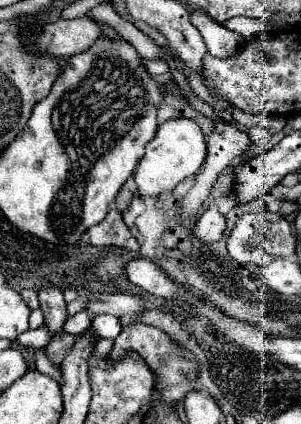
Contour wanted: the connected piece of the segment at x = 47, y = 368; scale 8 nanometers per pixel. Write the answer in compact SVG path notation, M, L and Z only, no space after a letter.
M37 349L35 351L35 357L36 357L35 360L36 369L41 373L52 377L57 382L60 382L60 380L62 379L61 374L59 370L48 360L45 350Z

